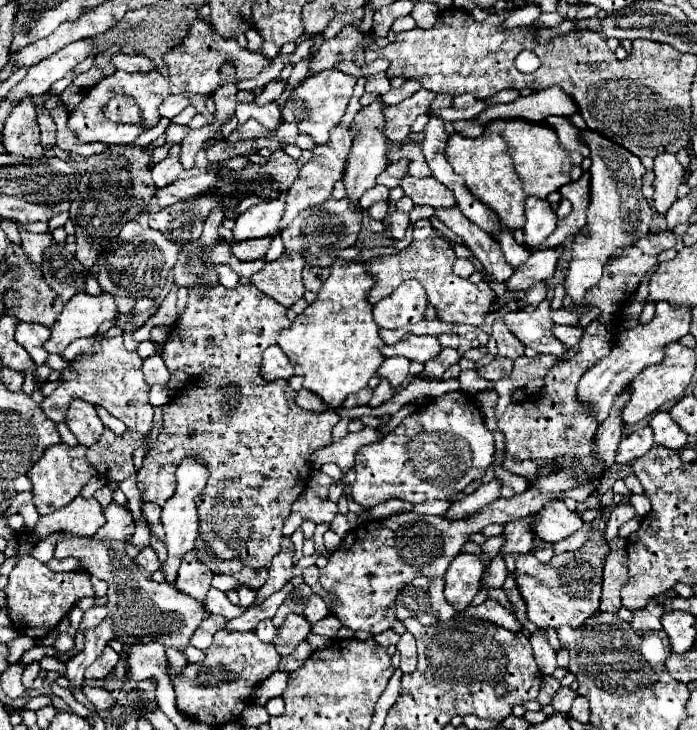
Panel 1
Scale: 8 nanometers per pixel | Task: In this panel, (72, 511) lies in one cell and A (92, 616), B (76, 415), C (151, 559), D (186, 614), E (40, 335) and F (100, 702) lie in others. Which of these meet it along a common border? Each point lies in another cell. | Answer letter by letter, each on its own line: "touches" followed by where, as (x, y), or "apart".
A: apart
B: apart
C: apart
D: touches (76, 535)
E: apart
F: apart

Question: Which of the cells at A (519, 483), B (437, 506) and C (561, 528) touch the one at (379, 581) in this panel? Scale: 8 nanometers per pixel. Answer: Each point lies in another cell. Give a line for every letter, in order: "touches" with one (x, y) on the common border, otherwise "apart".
A: touches (516, 493)
B: touches (428, 514)
C: touches (544, 505)

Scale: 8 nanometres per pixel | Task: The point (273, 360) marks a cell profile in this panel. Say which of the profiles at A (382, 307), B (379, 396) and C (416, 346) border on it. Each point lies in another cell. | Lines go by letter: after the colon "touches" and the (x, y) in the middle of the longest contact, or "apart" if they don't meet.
A: apart
B: apart
C: apart

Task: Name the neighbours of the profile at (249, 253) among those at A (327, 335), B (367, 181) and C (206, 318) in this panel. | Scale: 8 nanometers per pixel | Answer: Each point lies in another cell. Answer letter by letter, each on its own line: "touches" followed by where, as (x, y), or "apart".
A: apart
B: apart
C: apart

